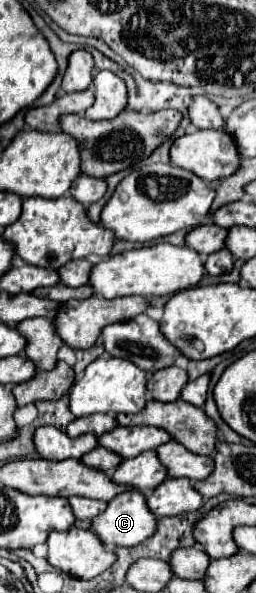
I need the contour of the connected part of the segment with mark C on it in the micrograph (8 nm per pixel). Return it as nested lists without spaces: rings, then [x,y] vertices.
[[[139,490],[123,492],[119,496],[115,496],[107,504],[107,510],[93,520],[93,532],[107,546],[133,546],[133,544],[141,544],[141,540],[147,540],[151,534],[155,534],[155,528],[157,528],[157,518],[147,508],[147,498]]]

